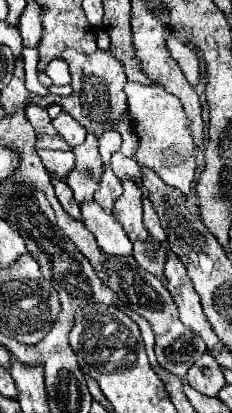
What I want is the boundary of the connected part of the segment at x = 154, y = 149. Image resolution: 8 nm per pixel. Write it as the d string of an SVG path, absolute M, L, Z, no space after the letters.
M127 82L125 94L129 100L129 118L131 118L133 130L139 136L139 148L137 148L135 160L155 170L161 176L161 180L165 180L165 184L179 188L183 194L189 194L197 164L195 164L193 138L187 128L181 102L155 84L147 86L137 82Z

